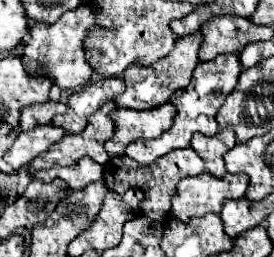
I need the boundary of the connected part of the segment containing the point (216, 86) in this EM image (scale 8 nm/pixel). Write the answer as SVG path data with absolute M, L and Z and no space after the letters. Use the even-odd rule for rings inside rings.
M237 53L233 55L221 55L215 57L213 61L201 61L191 77L191 83L185 89L177 89L171 95L171 103L177 107L177 117L171 129L167 129L161 137L157 139L149 139L149 141L135 141L127 147L127 155L131 159L135 159L141 165L149 165L155 159L159 159L161 155L173 151L173 149L183 149L189 147L191 143L191 135L193 133L205 133L205 135L215 135L219 131L215 115L217 109L225 103L225 97L233 91L233 85L237 85L237 77L241 73L241 61L237 57Z

